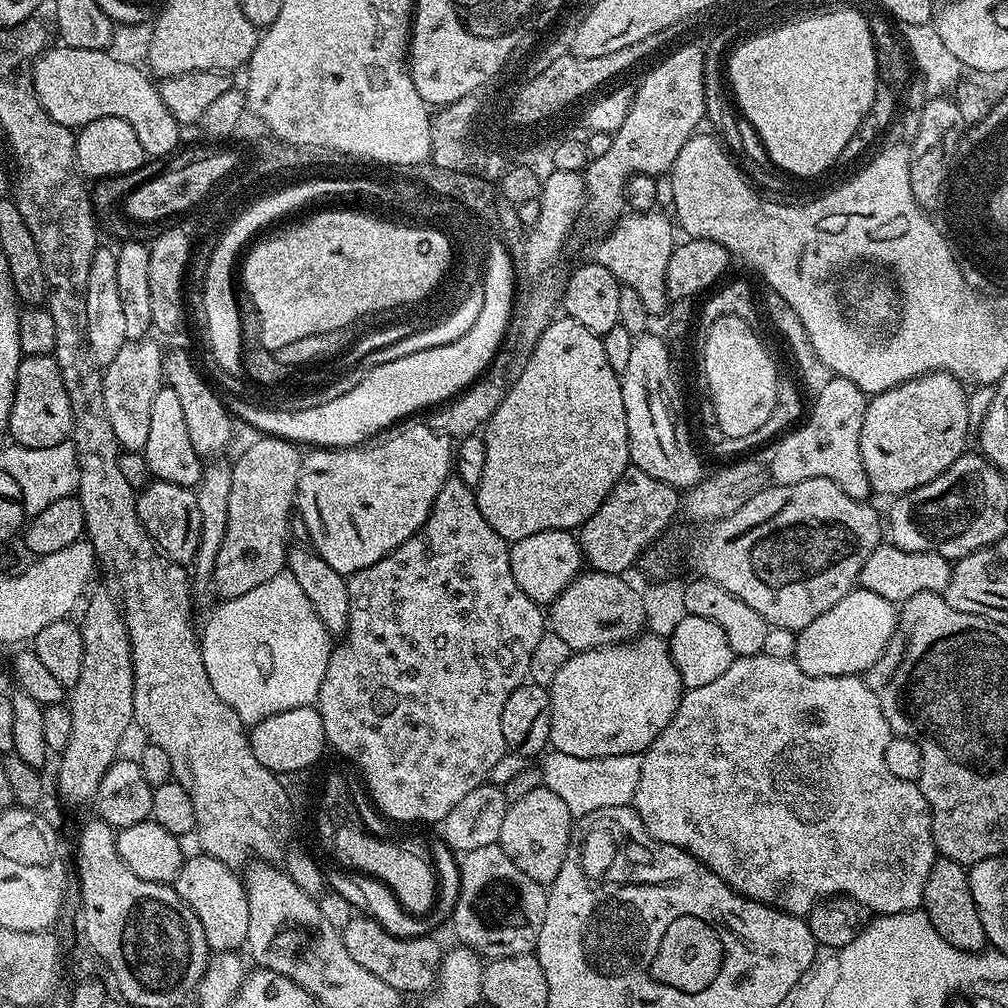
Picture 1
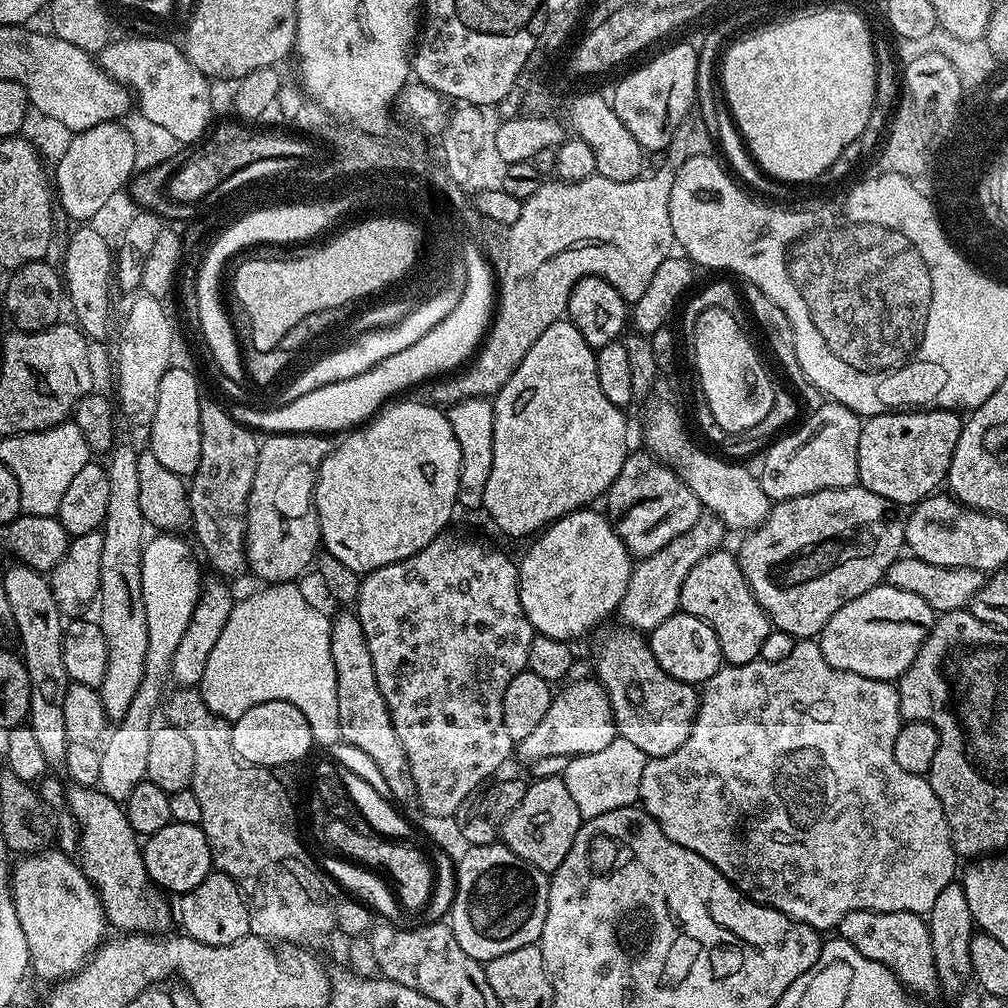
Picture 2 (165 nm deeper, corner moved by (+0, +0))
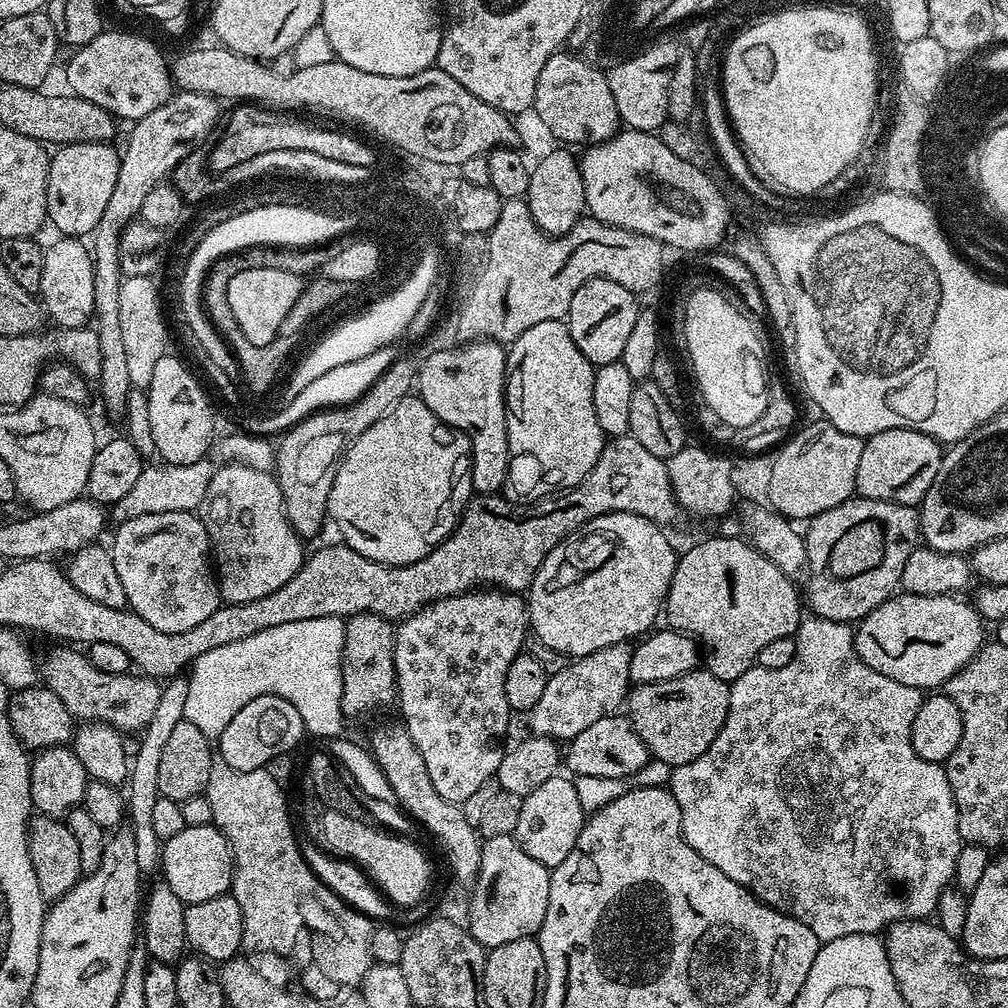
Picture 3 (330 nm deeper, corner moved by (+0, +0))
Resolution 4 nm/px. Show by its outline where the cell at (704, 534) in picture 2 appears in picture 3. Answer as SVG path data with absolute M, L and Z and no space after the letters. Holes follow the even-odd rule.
M625 642L606 646L589 656L581 656L573 659L562 670L551 673L546 682L546 690L542 690L542 698L538 698L538 706L534 706L530 713L532 719L531 731L538 736L549 736L557 742L573 740L582 730L587 730L598 718L606 718L617 711L616 708L625 703L630 691L630 658L633 645Z

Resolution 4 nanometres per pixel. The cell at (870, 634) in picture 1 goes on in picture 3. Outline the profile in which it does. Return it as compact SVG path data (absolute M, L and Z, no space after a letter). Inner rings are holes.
M891 596L855 625L856 652L878 674L921 690L936 690L980 653L986 643L986 621L964 598L950 596Z

